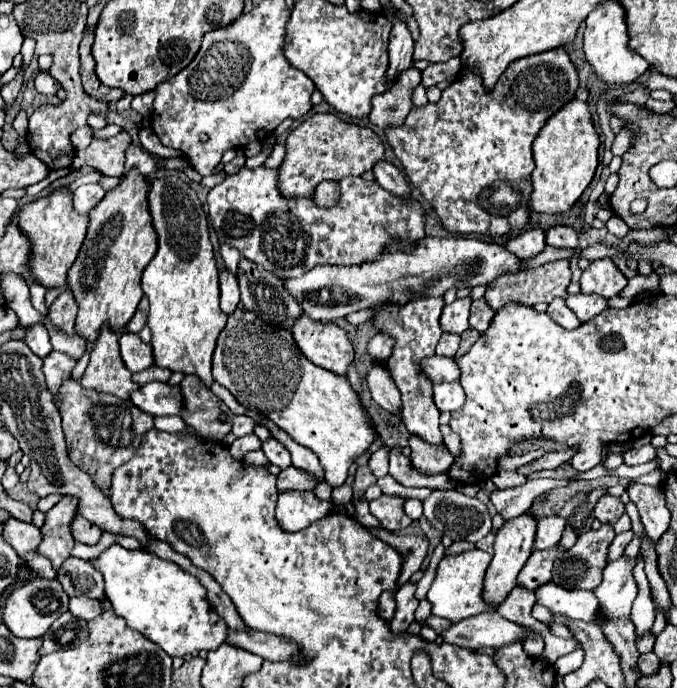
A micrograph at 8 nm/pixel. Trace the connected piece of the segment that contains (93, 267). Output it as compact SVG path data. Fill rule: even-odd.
M131 170L89 214L89 232L77 260L67 272L67 284L79 306L75 328L87 342L95 342L103 326L121 332L133 318L143 296L141 272L157 252L157 234L147 208L147 190L147 178L139 170Z

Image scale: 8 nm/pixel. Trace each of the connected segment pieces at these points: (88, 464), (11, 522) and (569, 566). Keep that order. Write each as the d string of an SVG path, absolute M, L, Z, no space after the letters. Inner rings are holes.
M73 378L61 384L57 392L57 402L63 418L63 432L67 440L67 450L71 452L69 454L71 460L93 478L95 486L101 492L109 492L113 472L135 456L143 436L151 428L155 428L153 416L139 410L129 400L119 400L117 396L107 396L95 390L87 390ZM93 428L95 428L95 438L93 438ZM91 444L93 444L93 454L91 454Z
M9 518L3 524L3 540L9 542L15 548L15 552L19 554L19 558L23 558L43 578L55 578L57 576L55 570L51 568L51 562L35 552L37 544L41 540L39 528L35 528L33 524L21 522L17 518Z
M601 524L599 530L583 532L567 556L555 560L553 582L563 588L593 590L601 584L603 568L607 566L607 548L613 540L613 526Z

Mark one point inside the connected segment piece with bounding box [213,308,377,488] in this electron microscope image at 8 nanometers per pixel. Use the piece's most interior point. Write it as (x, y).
(262, 367)

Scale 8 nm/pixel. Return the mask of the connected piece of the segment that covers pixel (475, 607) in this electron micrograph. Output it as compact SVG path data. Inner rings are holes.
M475 548L469 552L461 552L455 556L447 556L437 566L437 578L427 594L427 600L433 604L433 614L447 618L451 622L461 622L467 616L475 616L481 612L495 612L497 606L485 602L483 598L483 584L485 584L485 570L491 562L491 554Z

